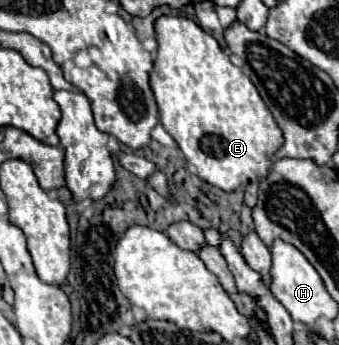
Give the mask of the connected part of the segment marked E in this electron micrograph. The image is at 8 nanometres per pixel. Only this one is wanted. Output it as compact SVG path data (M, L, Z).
M160 17L156 21L156 39L158 53L150 73L150 85L158 103L160 123L174 137L188 163L194 165L196 175L222 191L236 191L242 185L266 179L272 157L282 145L284 137L254 83L240 67L232 65L218 41L188 17Z

